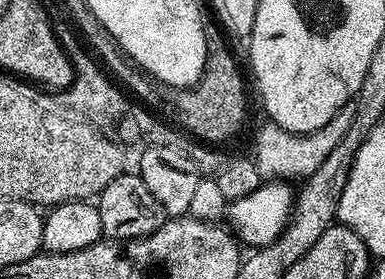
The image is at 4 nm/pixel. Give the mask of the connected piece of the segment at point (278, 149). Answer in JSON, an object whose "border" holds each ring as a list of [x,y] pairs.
{"border":[[[344,109],[334,119],[328,121],[326,127],[322,127],[320,131],[311,131],[307,135],[295,135],[292,131],[278,127],[276,123],[264,122],[264,127],[255,135],[253,160],[256,168],[262,178],[267,181],[302,180],[314,173],[317,165],[321,165],[321,161],[325,161],[325,157],[329,157],[333,145],[337,145],[337,141],[341,137],[345,137],[352,118],[352,112]]]}

